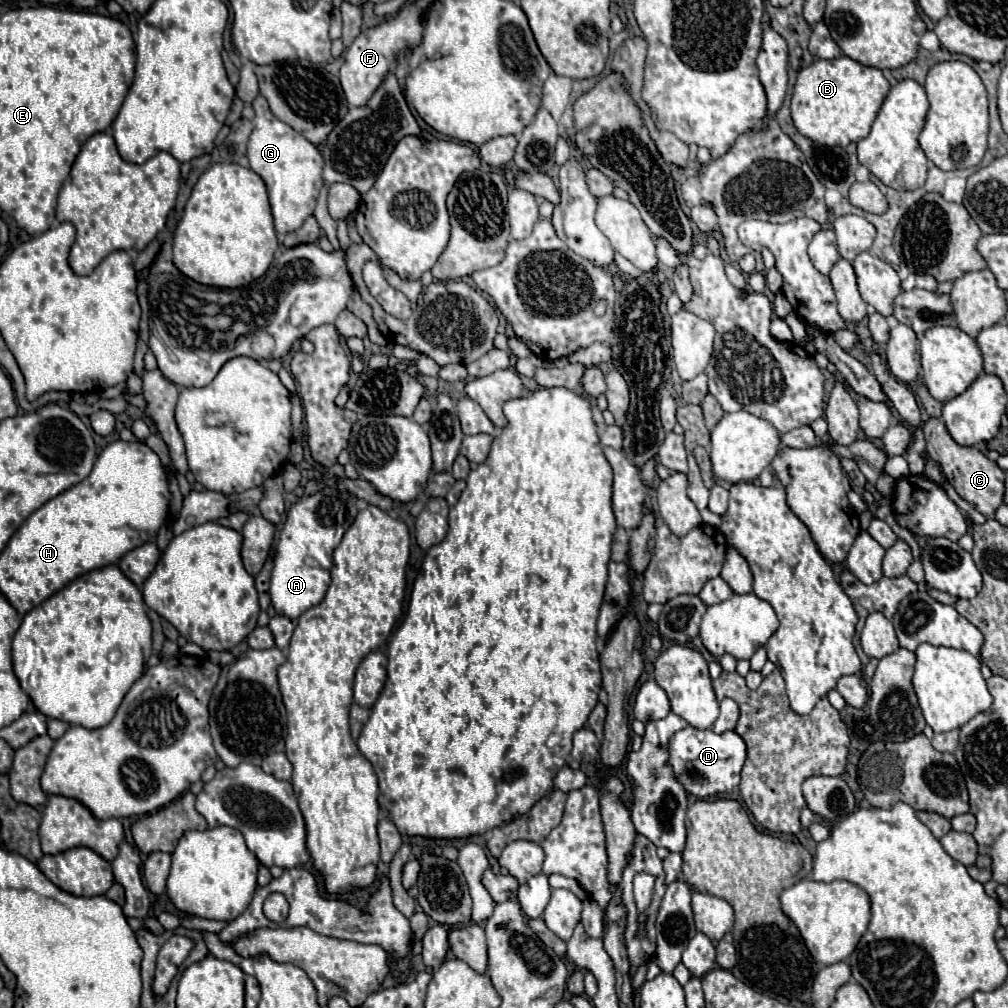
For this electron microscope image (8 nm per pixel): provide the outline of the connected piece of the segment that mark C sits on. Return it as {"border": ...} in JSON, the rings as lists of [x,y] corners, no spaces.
{"border":[[[928,418],[924,422],[924,438],[926,438],[926,454],[942,466],[942,472],[946,480],[954,486],[954,490],[968,504],[972,504],[978,512],[990,518],[996,512],[996,508],[1002,504],[1002,498],[1004,498],[1004,472],[998,468],[998,464],[988,460],[976,448],[956,444],[952,436],[948,434],[944,422],[938,418]]]}

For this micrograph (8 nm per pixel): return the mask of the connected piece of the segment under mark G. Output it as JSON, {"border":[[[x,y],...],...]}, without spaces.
{"border":[[[264,96],[252,102],[256,112],[252,124],[254,130],[248,142],[250,168],[264,180],[268,188],[268,198],[272,206],[274,228],[278,234],[294,232],[304,224],[304,220],[314,212],[318,192],[322,188],[322,166],[324,160],[314,144],[310,144],[302,134],[292,130],[288,124],[280,122],[268,108]]]}

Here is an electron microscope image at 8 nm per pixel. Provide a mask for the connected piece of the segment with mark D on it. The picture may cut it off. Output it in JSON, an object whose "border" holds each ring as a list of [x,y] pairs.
{"border":[[[688,726],[668,740],[666,750],[668,764],[674,770],[674,778],[686,788],[690,796],[708,798],[730,792],[740,784],[740,772],[746,760],[746,744],[732,730],[724,734],[714,734],[712,730],[698,730]]]}

